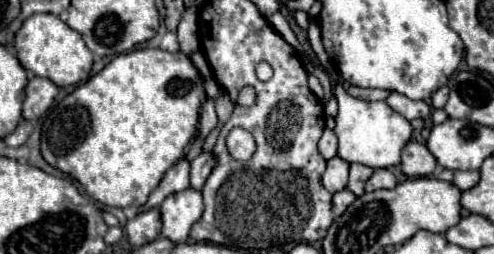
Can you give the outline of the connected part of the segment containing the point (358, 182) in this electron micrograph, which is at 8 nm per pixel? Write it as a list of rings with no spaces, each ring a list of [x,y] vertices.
[[[353,163],[351,169],[349,169],[349,183],[347,183],[347,189],[353,191],[357,197],[363,195],[363,189],[365,189],[365,181],[371,177],[373,169],[371,167],[363,167],[359,163]]]

